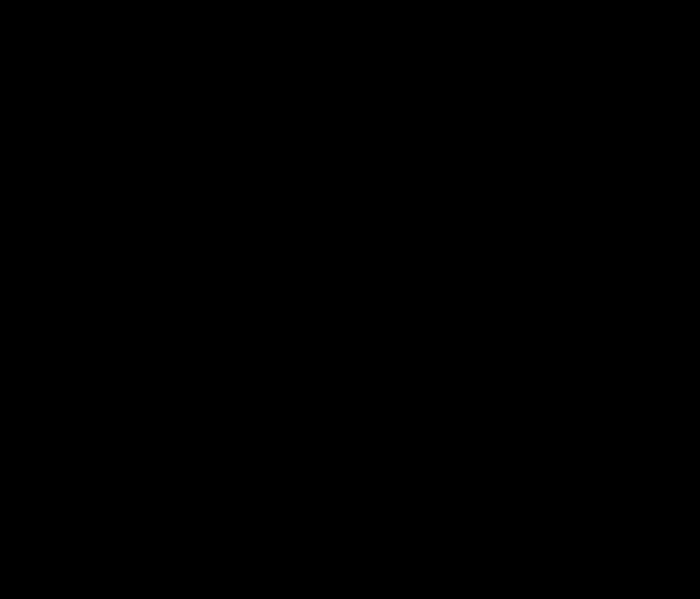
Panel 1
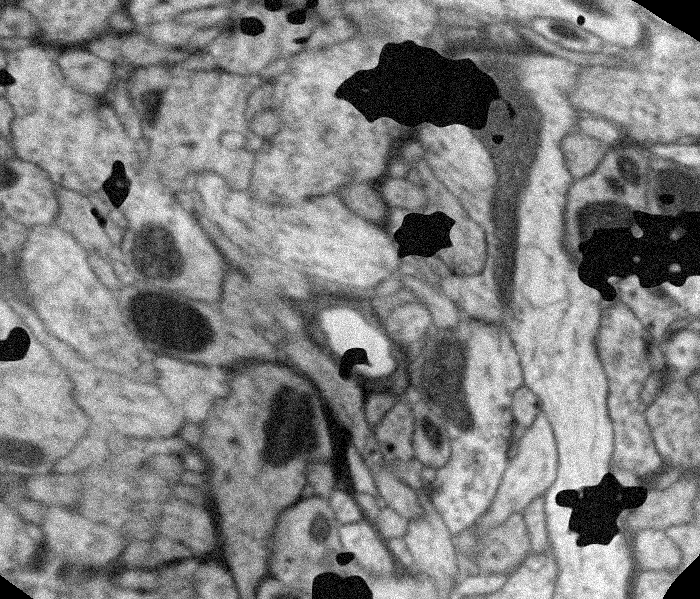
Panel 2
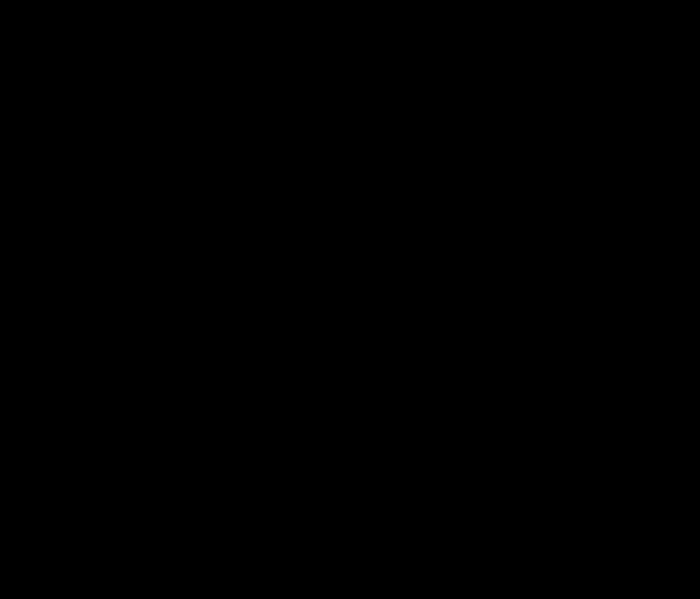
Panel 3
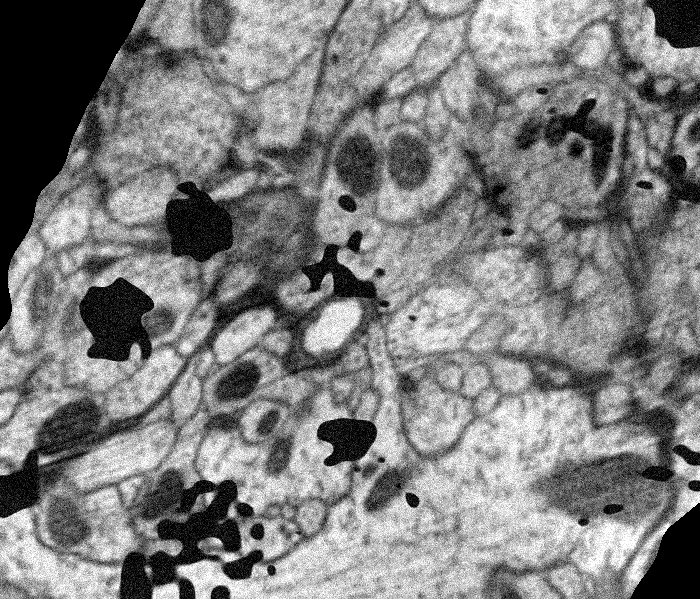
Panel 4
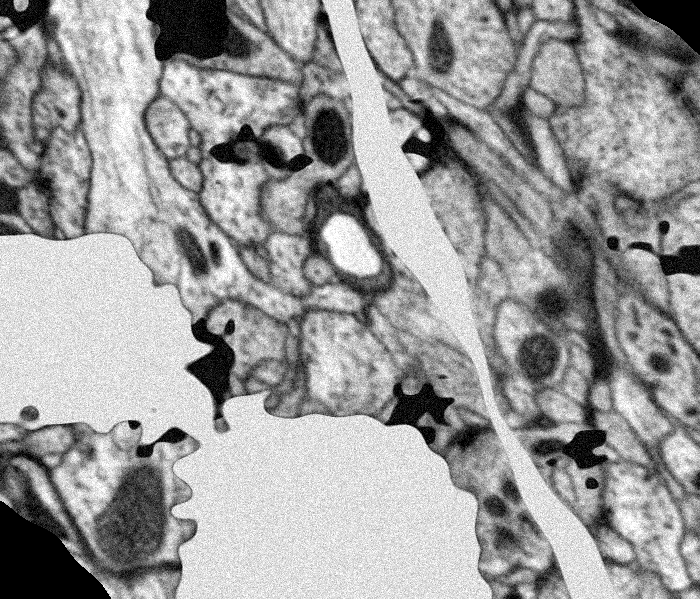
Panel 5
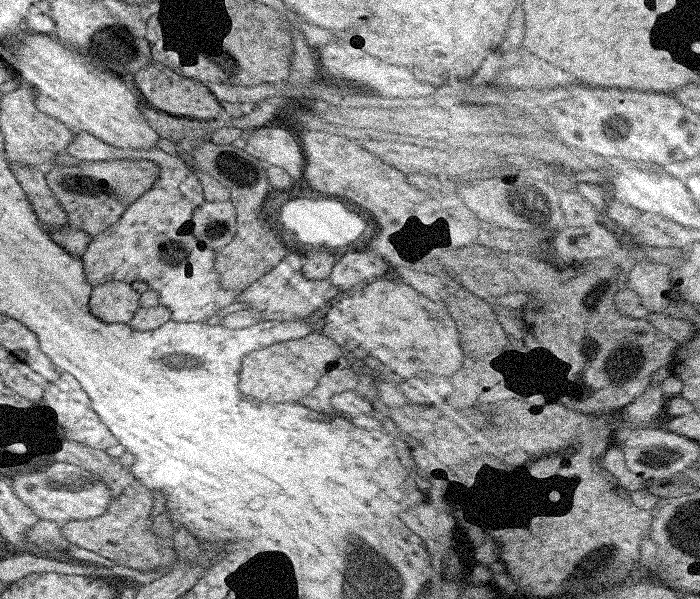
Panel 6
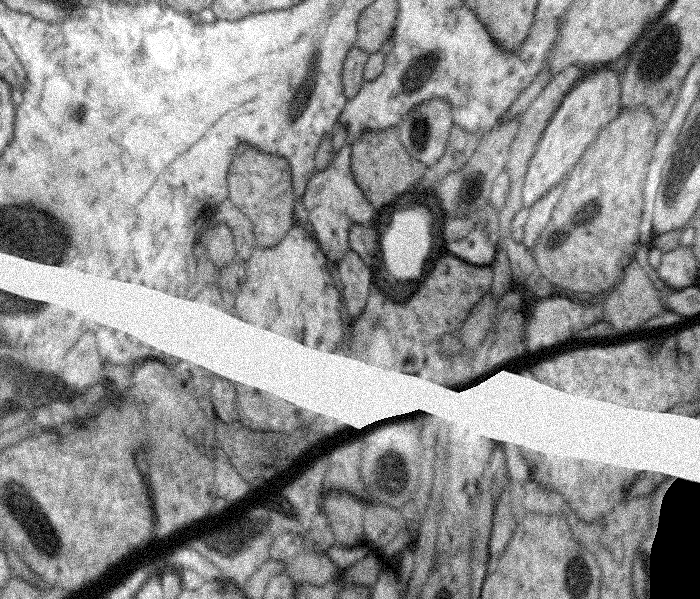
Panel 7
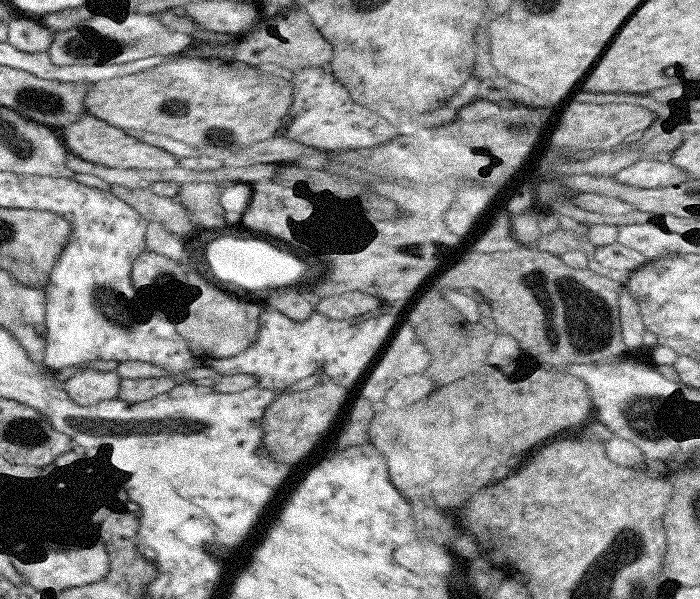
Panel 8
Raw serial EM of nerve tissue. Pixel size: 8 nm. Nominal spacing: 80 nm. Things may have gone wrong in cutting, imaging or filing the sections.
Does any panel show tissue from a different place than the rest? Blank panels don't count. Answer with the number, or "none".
none

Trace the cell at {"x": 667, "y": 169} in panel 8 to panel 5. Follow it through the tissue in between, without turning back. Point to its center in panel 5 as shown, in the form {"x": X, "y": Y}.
{"x": 684, "y": 458}

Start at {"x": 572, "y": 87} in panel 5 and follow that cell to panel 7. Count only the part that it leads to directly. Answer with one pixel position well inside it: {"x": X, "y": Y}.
{"x": 636, "y": 301}

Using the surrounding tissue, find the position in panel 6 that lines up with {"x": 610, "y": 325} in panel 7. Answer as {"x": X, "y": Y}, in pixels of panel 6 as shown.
{"x": 353, "y": 19}

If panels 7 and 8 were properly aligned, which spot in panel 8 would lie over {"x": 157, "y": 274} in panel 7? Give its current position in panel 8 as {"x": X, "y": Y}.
{"x": 366, "y": 492}

